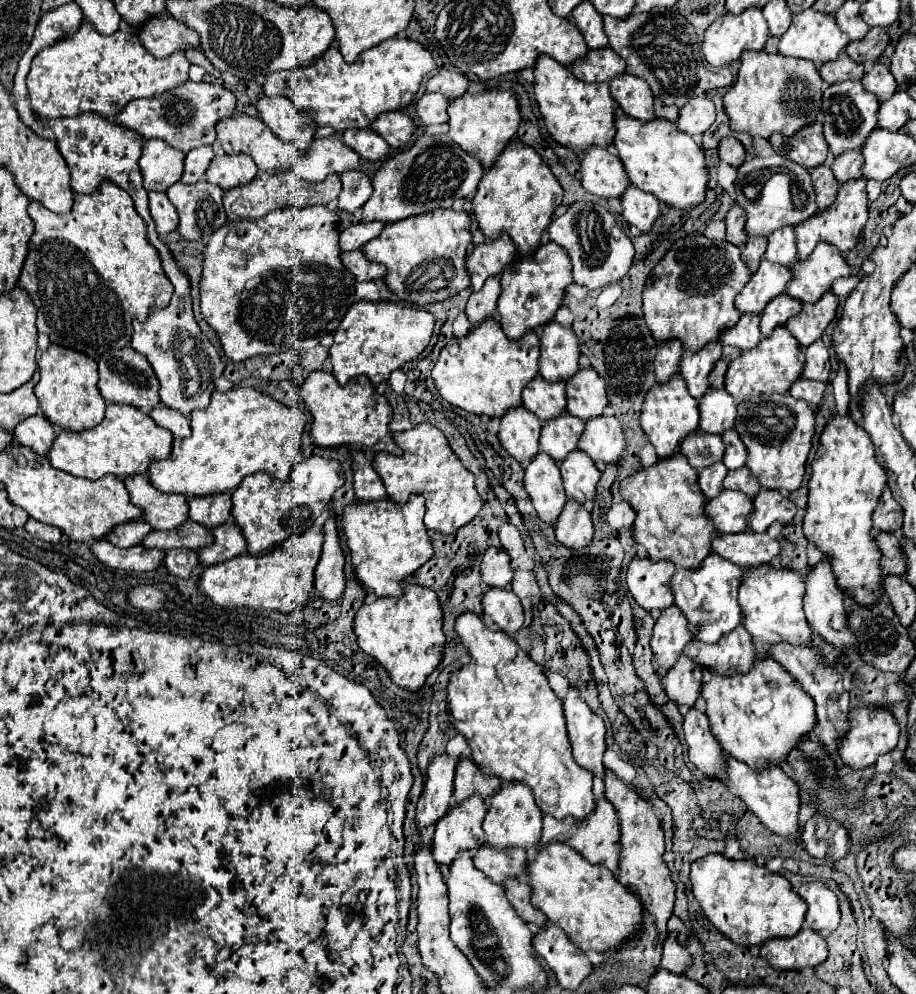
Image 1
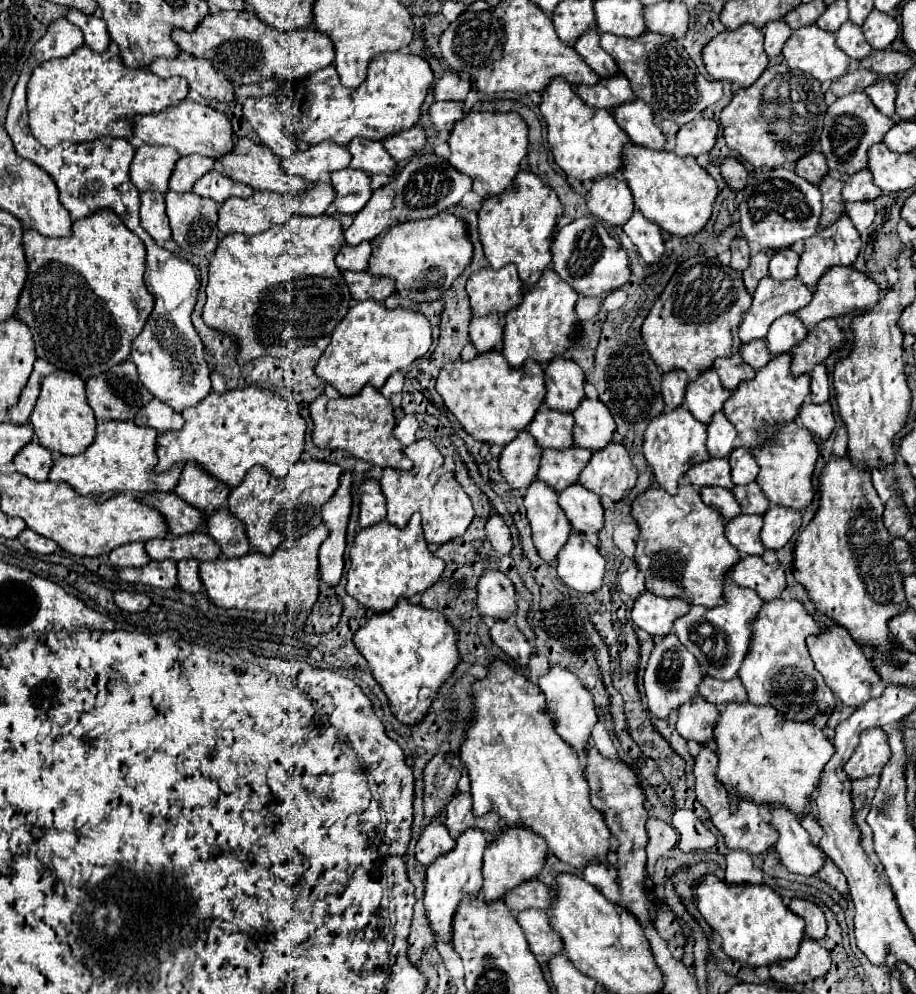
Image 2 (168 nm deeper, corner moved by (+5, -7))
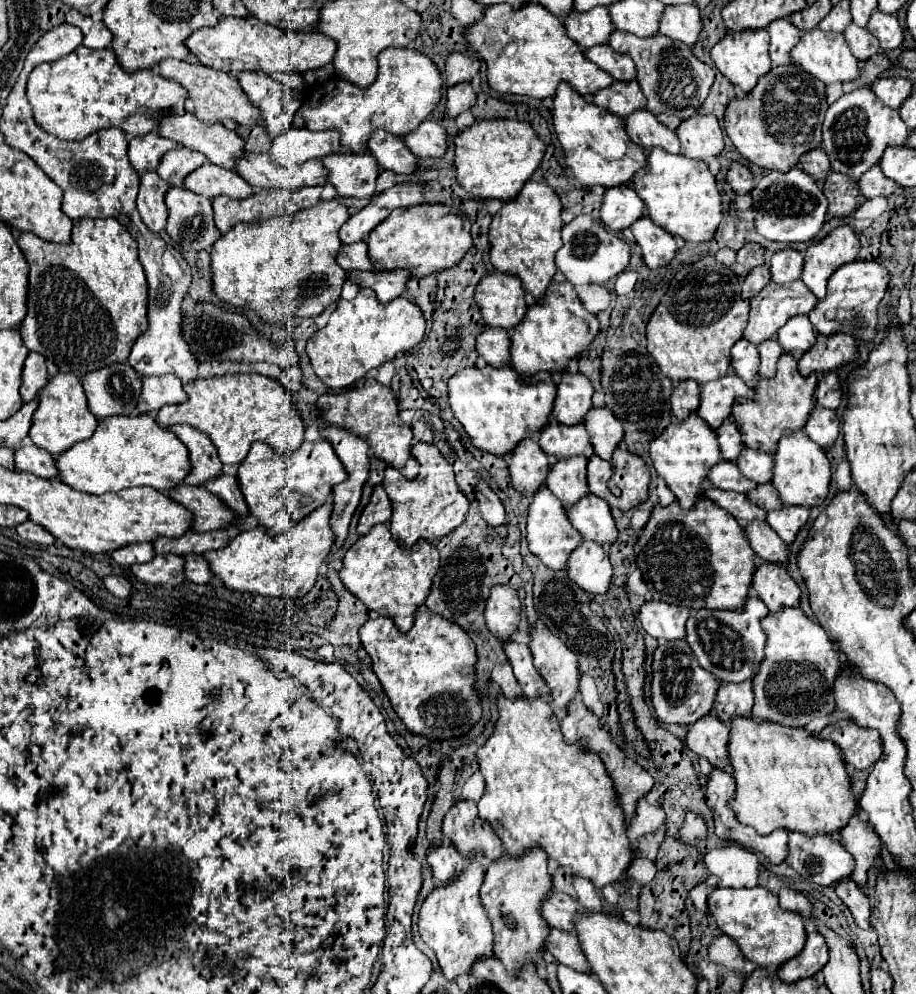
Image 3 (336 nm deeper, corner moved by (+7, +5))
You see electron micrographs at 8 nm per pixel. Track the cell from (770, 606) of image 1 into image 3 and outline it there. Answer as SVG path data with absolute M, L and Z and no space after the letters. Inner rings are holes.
M782 607L762 619L762 629L766 633L766 647L764 659L752 677L752 715L782 725L808 725L818 717L830 715L836 709L832 687L840 661L824 627L808 619L800 607Z

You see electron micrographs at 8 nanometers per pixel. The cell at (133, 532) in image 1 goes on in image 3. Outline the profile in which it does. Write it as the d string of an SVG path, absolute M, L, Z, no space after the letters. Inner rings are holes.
M132 543L126 547L120 547L116 551L110 553L110 557L124 567L130 567L132 563L146 563L154 557L154 549L152 543Z

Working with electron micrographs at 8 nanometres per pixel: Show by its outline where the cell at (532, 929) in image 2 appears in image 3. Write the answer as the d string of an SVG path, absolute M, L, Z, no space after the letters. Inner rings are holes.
M550 927L550 935L546 937L544 949L550 951L558 963L568 965L576 971L588 971L588 963L586 963L586 957L580 949L576 935L556 929L556 927Z

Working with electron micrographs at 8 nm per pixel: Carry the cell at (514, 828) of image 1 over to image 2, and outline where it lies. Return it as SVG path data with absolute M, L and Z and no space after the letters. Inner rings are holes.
M504 827L500 835L484 851L484 887L482 901L504 901L504 897L516 889L518 883L536 879L548 859L548 847L544 839L524 827Z

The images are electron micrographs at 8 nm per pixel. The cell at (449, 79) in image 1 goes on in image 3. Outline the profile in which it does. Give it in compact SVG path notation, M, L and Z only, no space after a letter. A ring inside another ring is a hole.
M452 53L446 59L446 71L444 71L446 85L452 87L452 85L458 85L464 81L472 81L472 77L478 73L478 69L480 69L480 61L476 57Z

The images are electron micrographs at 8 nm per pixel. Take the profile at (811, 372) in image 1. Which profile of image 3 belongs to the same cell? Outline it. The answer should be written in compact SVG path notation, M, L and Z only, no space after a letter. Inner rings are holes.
M826 371L822 373L818 385L816 385L816 403L822 407L830 407L836 409L840 405L840 397L842 397L842 387L840 387L840 379L836 377L834 371Z

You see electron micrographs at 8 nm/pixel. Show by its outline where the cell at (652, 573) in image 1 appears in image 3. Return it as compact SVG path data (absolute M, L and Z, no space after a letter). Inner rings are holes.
M646 601L640 607L638 619L646 633L654 639L682 639L684 637L684 623L690 617L690 609L682 605L670 605L666 601Z

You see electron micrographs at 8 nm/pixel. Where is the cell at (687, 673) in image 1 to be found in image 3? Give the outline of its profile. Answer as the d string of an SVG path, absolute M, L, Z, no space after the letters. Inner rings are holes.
M714 713L704 715L702 719L688 725L686 745L696 753L706 757L714 767L726 767L726 739L728 739L728 723L720 721Z

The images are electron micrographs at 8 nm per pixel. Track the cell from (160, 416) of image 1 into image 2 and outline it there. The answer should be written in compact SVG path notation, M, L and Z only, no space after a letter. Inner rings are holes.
M152 399L146 407L140 409L140 413L136 413L134 423L140 427L152 427L156 431L172 431L184 425L184 417L172 411L172 407L168 407L166 403Z

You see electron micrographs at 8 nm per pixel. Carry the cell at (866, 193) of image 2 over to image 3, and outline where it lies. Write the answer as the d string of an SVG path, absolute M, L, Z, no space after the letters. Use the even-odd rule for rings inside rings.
M874 165L874 167L870 167L870 169L858 179L858 187L860 187L860 193L862 193L864 197L878 197L878 195L884 195L884 197L886 197L886 195L894 193L896 183L890 181L890 179L886 179L886 177L882 175L880 167Z

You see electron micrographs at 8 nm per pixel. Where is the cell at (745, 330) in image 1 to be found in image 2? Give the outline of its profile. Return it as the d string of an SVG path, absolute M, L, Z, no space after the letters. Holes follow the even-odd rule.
M754 341L754 343L746 343L740 347L740 353L744 357L746 363L750 363L756 371L760 367L766 367L766 363L772 359L772 353L768 351L764 341Z

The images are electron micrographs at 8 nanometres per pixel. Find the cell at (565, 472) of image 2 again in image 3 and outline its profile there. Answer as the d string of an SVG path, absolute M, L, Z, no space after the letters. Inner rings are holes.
M574 455L558 459L554 465L550 465L546 485L562 501L564 509L574 505L580 499L580 495L588 493L586 463L588 459L584 455Z

